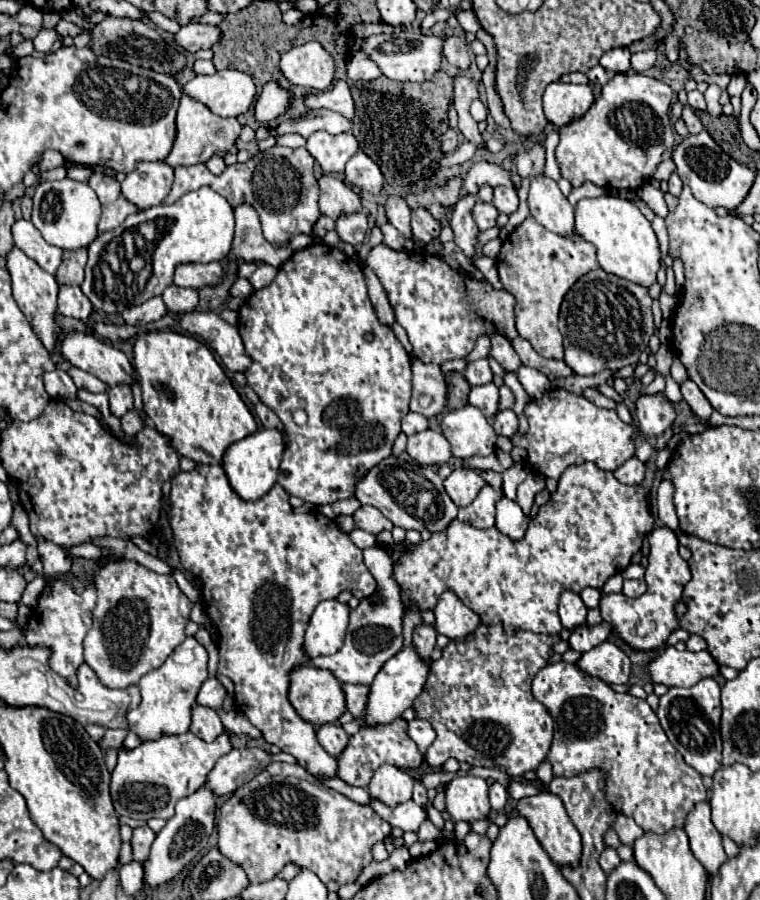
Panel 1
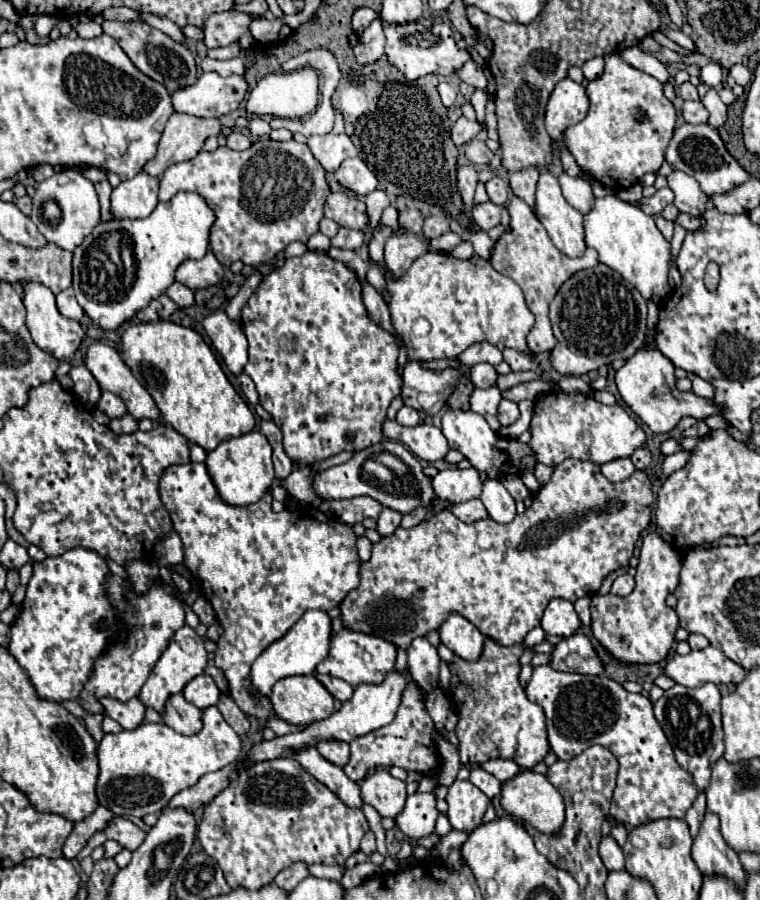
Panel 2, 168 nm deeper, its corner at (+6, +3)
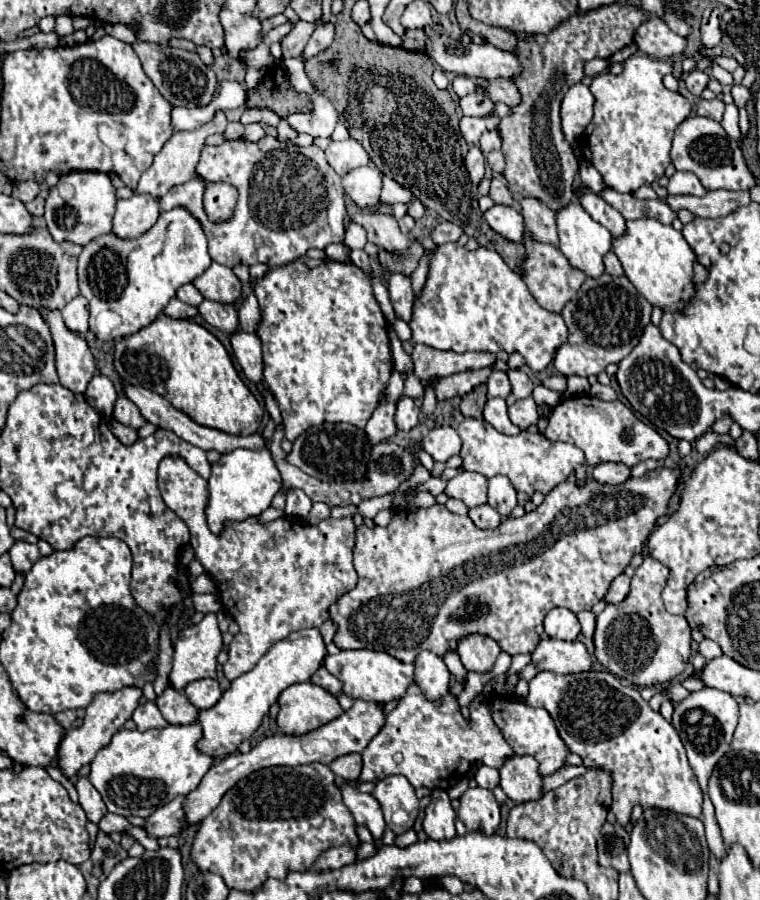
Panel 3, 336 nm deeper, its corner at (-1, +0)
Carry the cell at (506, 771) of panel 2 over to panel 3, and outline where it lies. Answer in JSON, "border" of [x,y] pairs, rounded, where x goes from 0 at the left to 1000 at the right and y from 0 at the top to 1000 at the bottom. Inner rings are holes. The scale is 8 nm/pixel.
{"border":[[[547,760],[537,764],[524,784],[508,796],[505,809],[489,820],[489,824],[476,836],[476,860],[471,869],[503,867],[513,860],[529,860],[545,876],[582,876],[589,878],[600,869],[605,869],[616,849],[632,847],[645,853],[658,853],[676,833],[666,827],[658,811],[650,807],[645,789],[639,784],[637,773],[624,776],[618,782],[618,802],[613,802],[603,789],[603,780],[589,769],[576,778],[563,778]]]}

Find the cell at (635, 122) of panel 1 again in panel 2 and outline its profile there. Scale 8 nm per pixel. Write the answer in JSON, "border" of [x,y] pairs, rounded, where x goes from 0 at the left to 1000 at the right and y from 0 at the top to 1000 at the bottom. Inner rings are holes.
{"border":[[[812,59],[796,61],[796,79],[772,92],[778,112],[772,130],[743,146],[743,157],[759,183],[807,212],[825,210],[849,192],[864,192],[888,143],[888,117],[872,106],[872,94],[849,79],[825,72]]]}

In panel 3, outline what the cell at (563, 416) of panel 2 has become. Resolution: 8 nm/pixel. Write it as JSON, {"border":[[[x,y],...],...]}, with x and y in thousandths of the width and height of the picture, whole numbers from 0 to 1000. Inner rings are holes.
{"border":[[[779,440],[745,442],[724,458],[718,487],[761,496],[768,502],[771,518],[776,520],[792,513],[818,513],[832,520],[845,511],[874,511],[879,507],[879,491],[858,473],[839,467],[816,444],[792,447]]]}

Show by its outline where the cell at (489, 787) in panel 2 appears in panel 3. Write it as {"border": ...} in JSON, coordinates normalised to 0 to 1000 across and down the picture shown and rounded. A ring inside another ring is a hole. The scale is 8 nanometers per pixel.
{"border":[[[632,851],[626,858],[626,869],[632,876],[642,876],[650,878],[658,871],[658,860],[653,853],[642,853],[642,851]]]}

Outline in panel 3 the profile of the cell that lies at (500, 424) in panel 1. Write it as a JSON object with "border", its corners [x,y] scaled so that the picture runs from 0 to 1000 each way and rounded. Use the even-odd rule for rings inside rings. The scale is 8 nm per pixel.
{"border":[[[689,442],[689,444],[682,444],[679,449],[674,449],[668,453],[668,462],[671,462],[674,471],[679,471],[687,478],[695,476],[697,471],[705,471],[711,464],[705,447],[700,442]]]}

